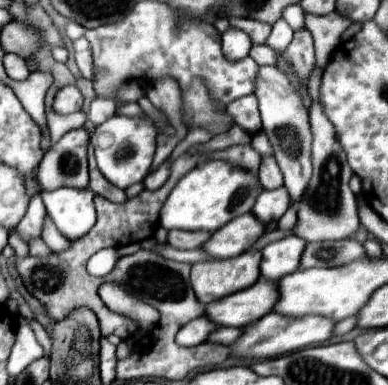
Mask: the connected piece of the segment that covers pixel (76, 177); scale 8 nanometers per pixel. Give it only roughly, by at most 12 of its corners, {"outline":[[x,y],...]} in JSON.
{"outline":[[86,129],[50,147],[38,167],[42,191],[88,187]]}

